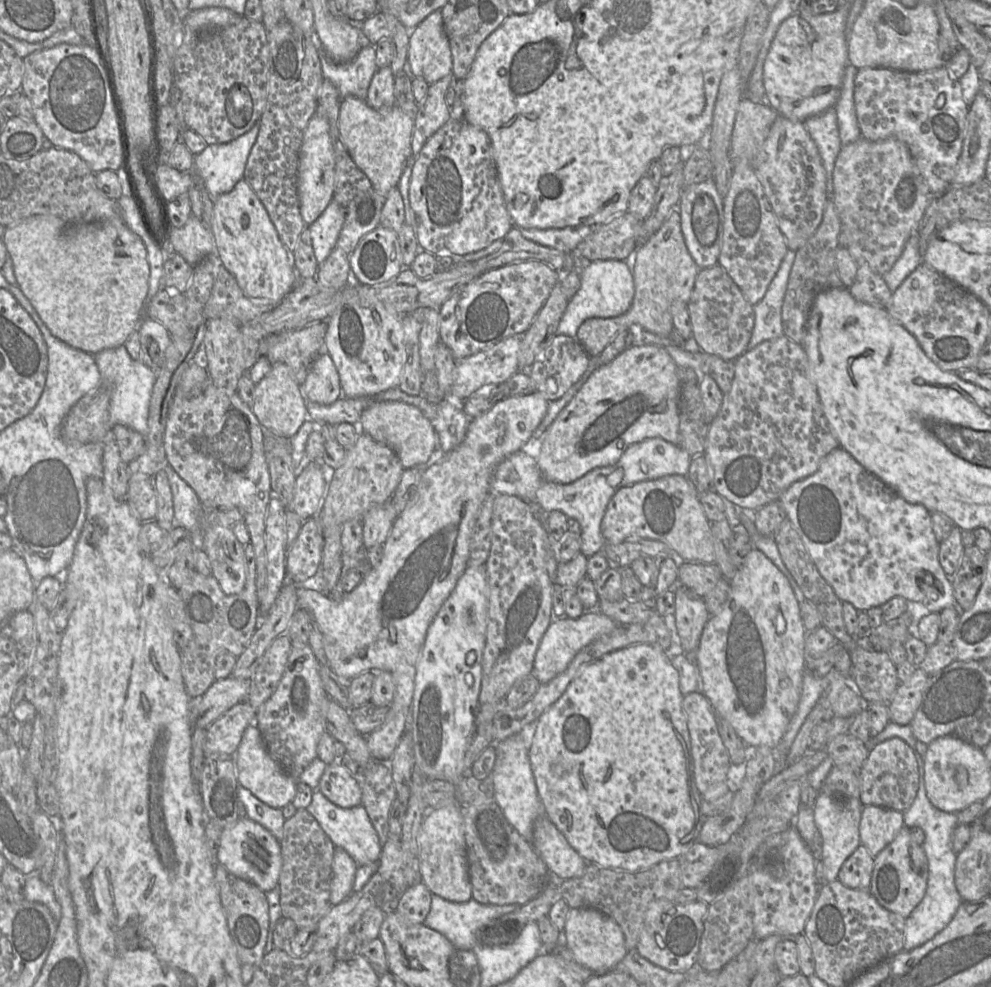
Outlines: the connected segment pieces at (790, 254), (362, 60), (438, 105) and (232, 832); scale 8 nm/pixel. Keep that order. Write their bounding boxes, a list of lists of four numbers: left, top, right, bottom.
[[748,250,796,349],[316,41,378,101],[411,74,453,158],[216,816,282,892]]

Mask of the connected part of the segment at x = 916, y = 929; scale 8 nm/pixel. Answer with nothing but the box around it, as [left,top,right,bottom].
[867,721,963,951]

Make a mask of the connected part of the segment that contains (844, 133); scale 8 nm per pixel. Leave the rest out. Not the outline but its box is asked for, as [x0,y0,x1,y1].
[835,62,861,145]

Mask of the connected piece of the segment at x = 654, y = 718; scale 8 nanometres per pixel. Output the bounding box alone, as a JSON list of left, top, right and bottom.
[527,644,706,872]

